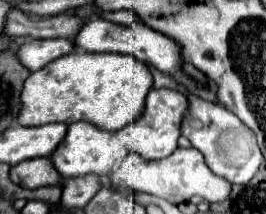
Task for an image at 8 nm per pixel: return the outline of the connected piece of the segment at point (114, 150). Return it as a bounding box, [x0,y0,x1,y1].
[50,88,188,178]

